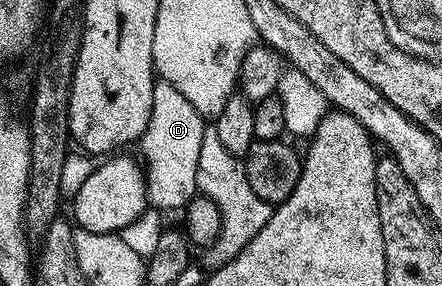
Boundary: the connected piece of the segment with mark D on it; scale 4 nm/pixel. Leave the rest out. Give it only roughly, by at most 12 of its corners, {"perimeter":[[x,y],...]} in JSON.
{"perimeter":[[154,83],[139,139],[148,203],[196,197],[206,119],[173,84]]}

